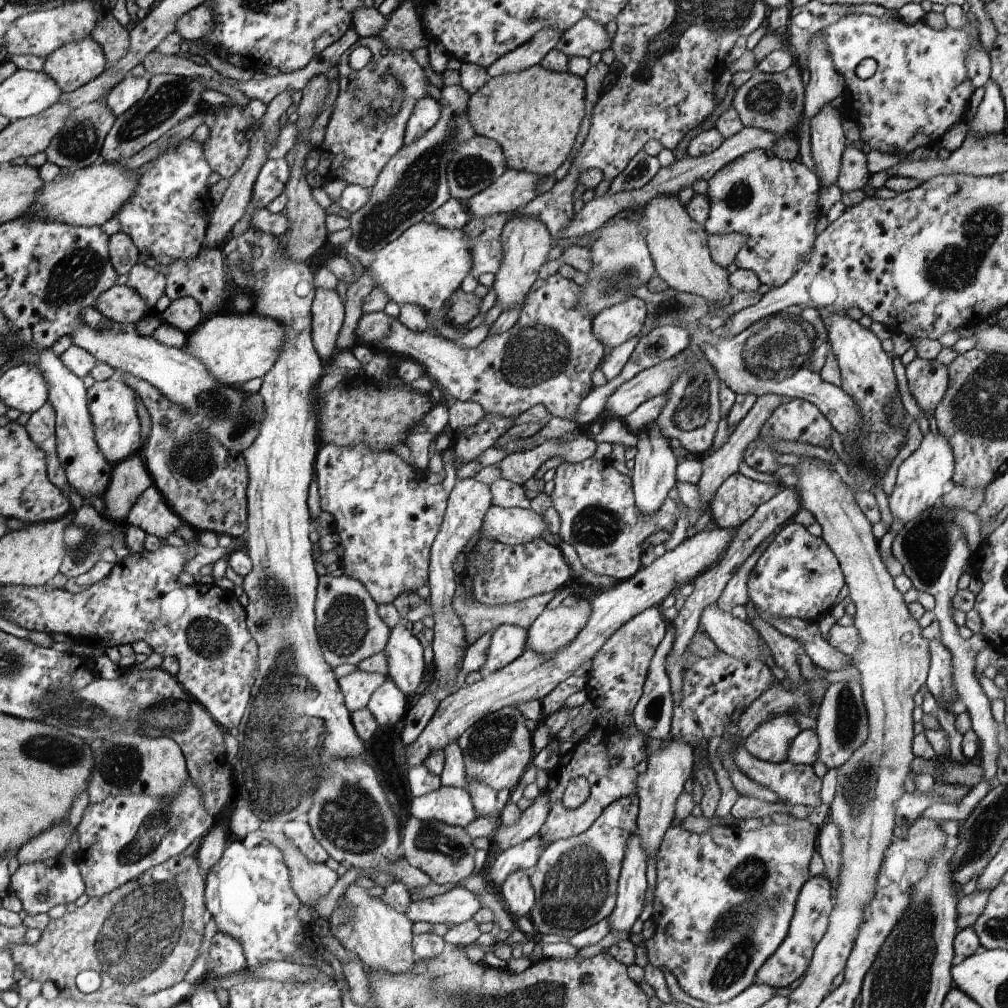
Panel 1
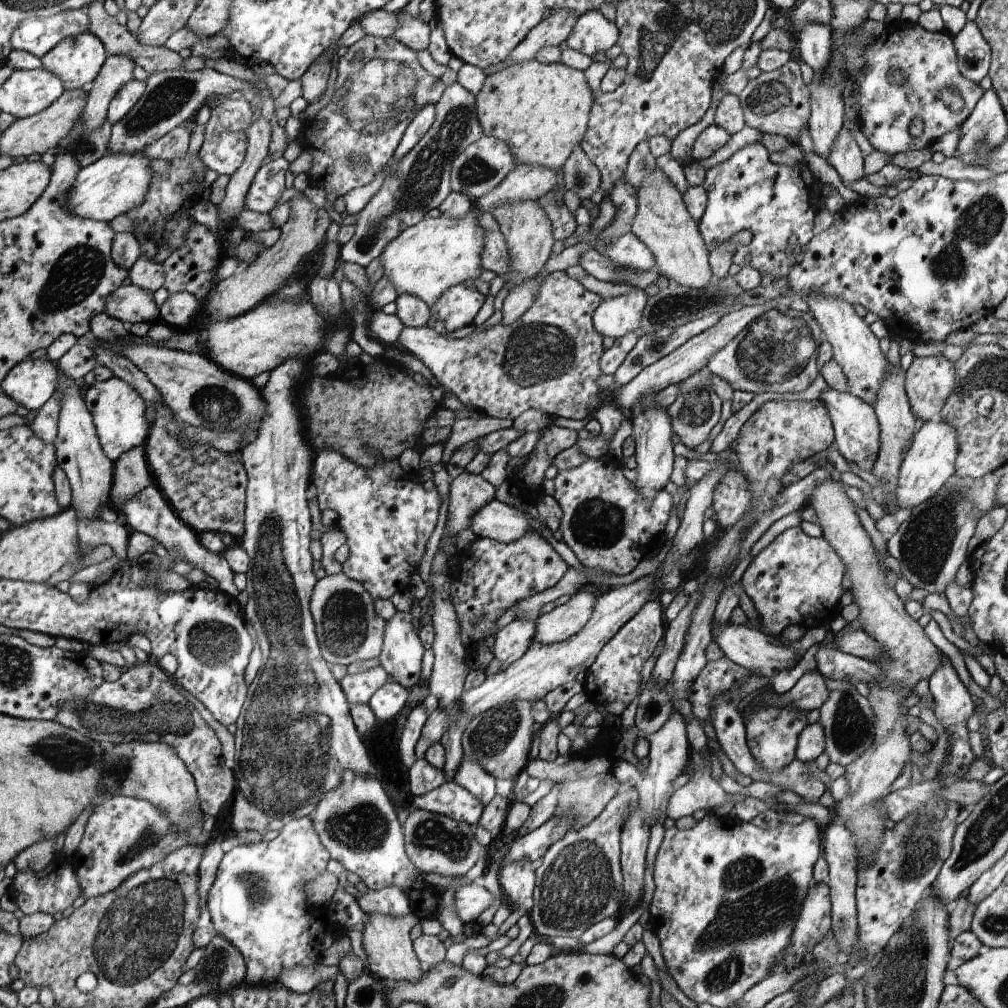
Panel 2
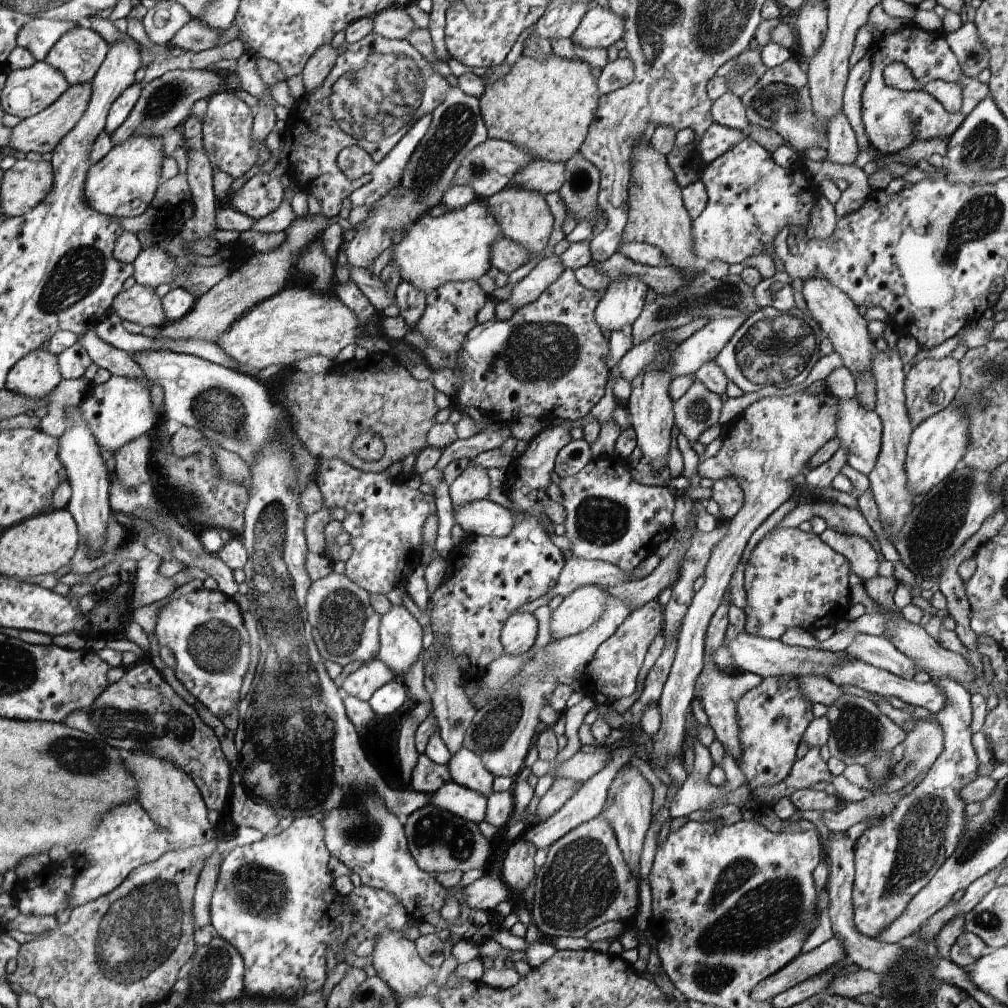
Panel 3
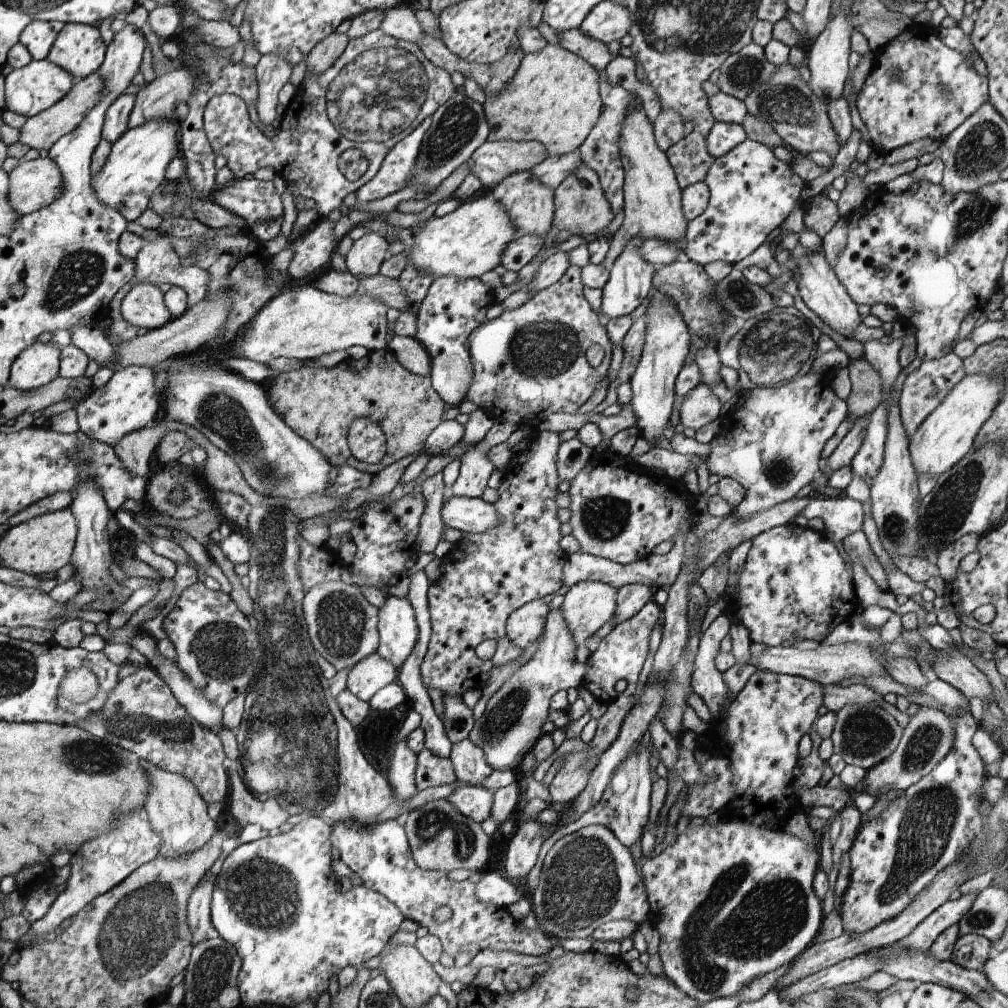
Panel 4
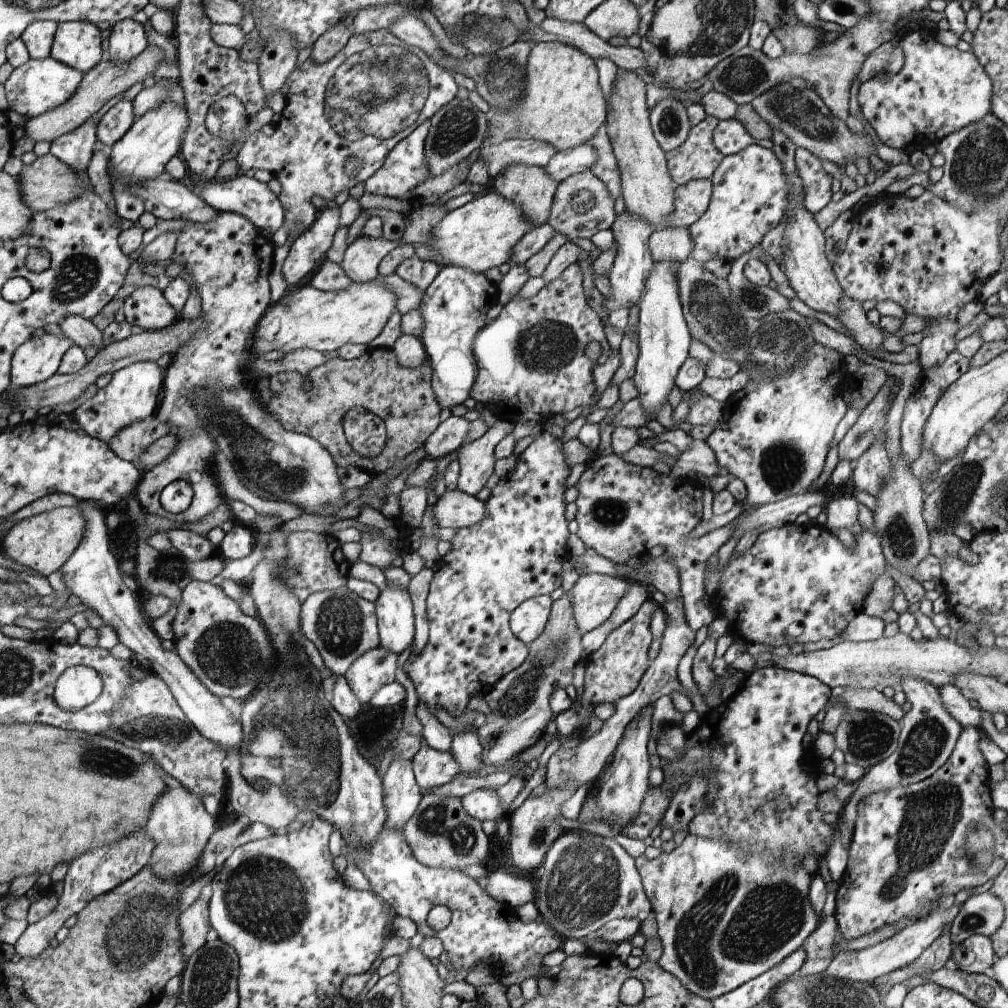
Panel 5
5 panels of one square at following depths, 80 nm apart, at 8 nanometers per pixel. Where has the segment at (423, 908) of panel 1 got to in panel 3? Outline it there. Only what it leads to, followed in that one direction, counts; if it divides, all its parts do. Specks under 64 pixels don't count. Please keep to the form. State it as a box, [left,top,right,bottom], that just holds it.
[463,876,512,911]

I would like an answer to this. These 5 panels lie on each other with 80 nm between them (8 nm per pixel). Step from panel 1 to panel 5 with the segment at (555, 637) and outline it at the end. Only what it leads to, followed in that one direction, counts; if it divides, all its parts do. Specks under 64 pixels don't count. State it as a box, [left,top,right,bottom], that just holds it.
[570,573,636,634]

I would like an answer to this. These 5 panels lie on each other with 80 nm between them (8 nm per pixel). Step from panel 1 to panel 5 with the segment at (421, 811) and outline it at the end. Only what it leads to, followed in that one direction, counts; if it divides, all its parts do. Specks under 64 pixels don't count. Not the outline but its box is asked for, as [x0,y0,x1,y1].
[462,789,507,822]

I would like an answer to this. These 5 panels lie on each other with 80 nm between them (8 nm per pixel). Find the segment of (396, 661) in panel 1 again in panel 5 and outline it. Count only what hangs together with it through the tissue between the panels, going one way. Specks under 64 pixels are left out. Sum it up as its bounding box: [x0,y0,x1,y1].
[374,583,415,655]

